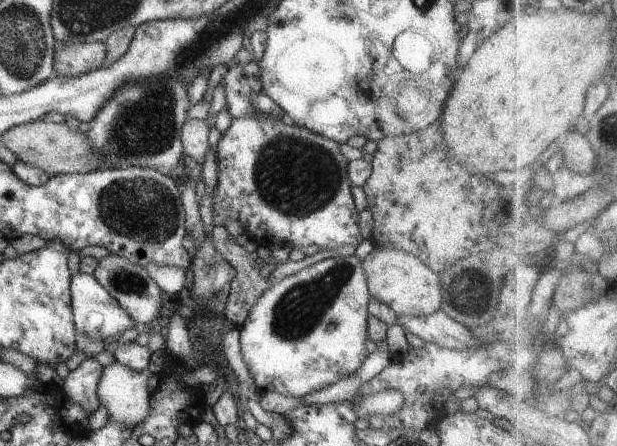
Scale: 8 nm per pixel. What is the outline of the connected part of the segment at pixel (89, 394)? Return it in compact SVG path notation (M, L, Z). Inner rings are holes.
M85 357L83 362L61 383L62 391L73 401L83 405L87 413L95 413L99 409L97 385L103 373L103 366L93 357Z

